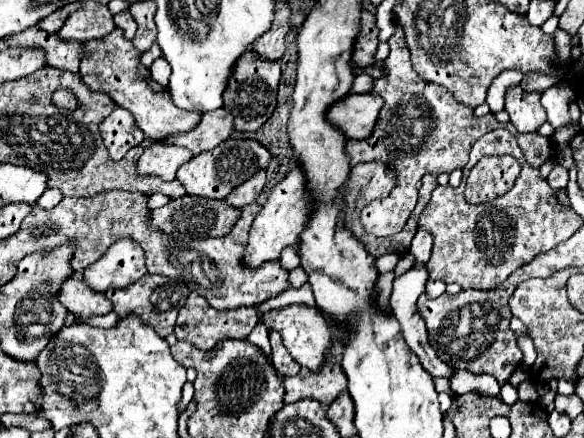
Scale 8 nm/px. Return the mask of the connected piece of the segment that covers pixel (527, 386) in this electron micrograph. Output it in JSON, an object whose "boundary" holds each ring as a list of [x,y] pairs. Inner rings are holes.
{"boundary":[[[531,379],[525,380],[521,385],[518,386],[519,400],[530,403],[535,403],[539,399],[537,393],[536,384]]]}

